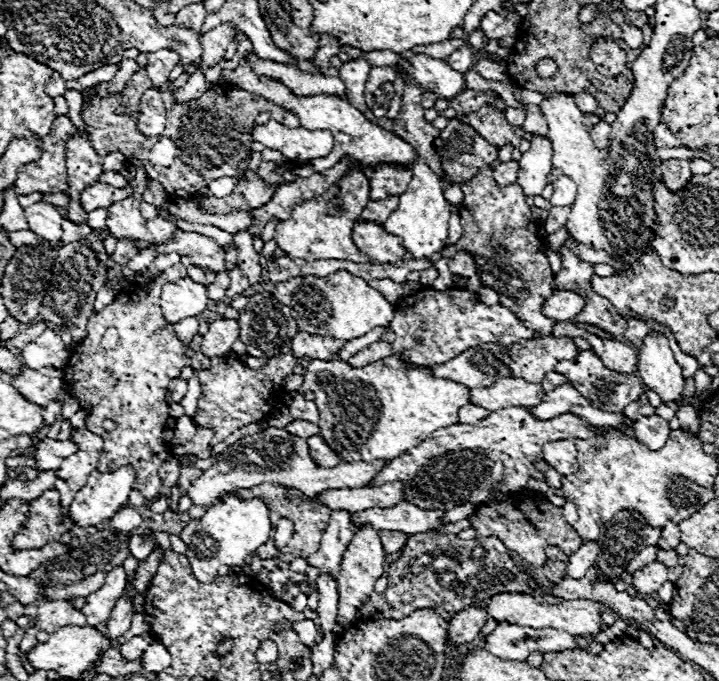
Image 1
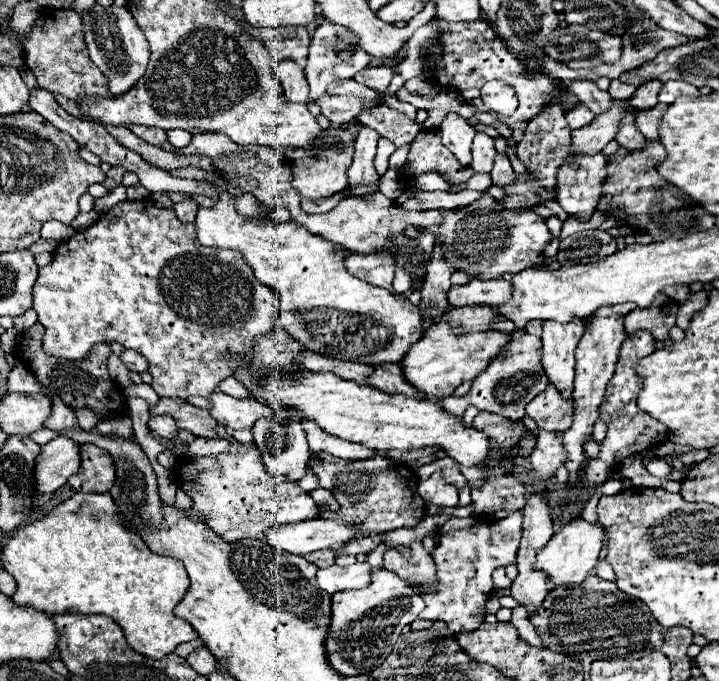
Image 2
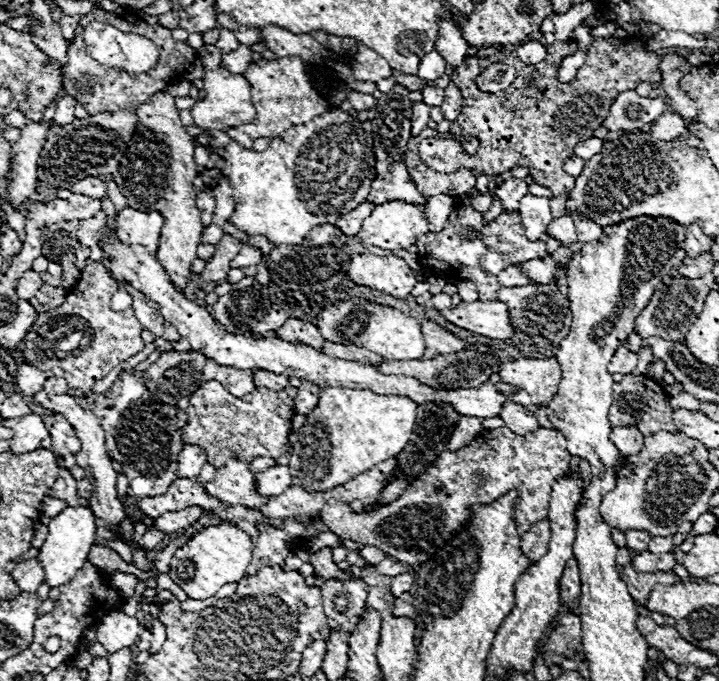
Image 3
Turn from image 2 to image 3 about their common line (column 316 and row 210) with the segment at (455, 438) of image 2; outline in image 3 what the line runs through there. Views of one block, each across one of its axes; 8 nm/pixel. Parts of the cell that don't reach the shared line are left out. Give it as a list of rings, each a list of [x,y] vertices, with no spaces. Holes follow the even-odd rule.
[[[390,200],[372,210],[372,214],[362,222],[358,236],[366,246],[378,246],[396,252],[408,250],[420,236],[428,232],[424,206]]]

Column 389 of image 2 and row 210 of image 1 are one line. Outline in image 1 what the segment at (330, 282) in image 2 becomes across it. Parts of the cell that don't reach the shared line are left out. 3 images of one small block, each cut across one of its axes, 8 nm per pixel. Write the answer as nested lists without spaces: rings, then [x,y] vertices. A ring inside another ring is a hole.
[[[350,158],[350,168],[340,182],[332,184],[324,194],[298,204],[292,208],[290,218],[284,222],[278,222],[274,240],[282,252],[286,252],[290,258],[302,258],[302,260],[352,260],[352,262],[368,262],[368,256],[364,256],[352,242],[352,228],[364,210],[364,206],[370,202],[370,182],[356,166],[356,160]]]

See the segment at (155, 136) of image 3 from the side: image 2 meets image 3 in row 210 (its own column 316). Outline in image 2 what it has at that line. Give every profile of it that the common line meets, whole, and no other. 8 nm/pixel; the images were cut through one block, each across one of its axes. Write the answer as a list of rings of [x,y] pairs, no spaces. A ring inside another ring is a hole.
[[[330,128],[324,132],[324,156],[308,156],[308,152],[294,150],[292,154],[292,188],[298,190],[308,200],[322,200],[326,196],[332,196],[336,192],[342,192],[348,188],[348,176],[346,170],[354,156],[354,136],[352,130],[346,128]]]

